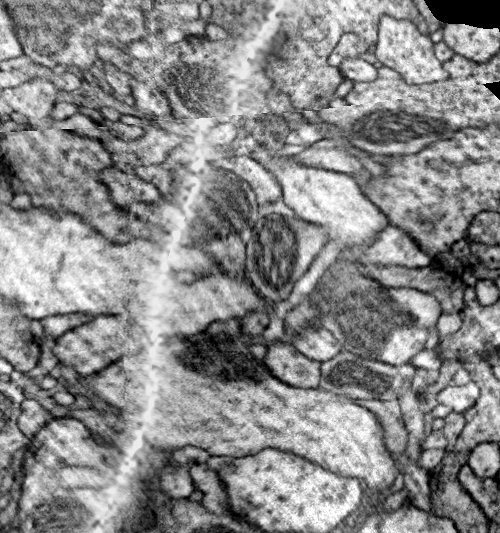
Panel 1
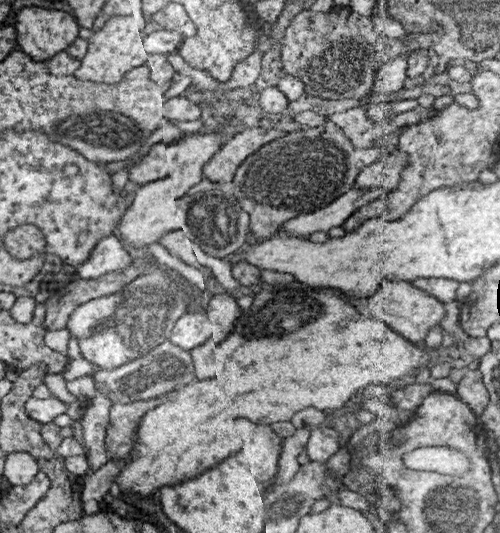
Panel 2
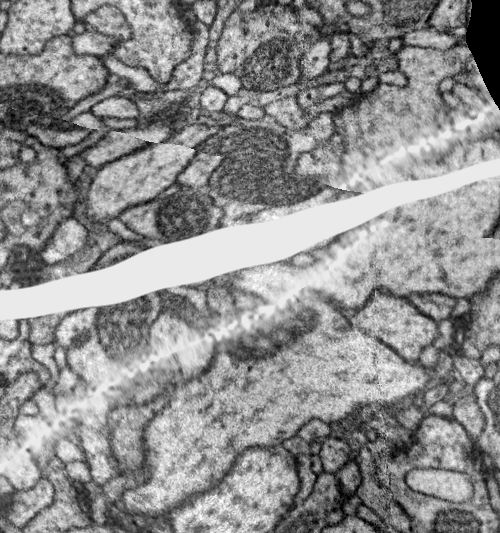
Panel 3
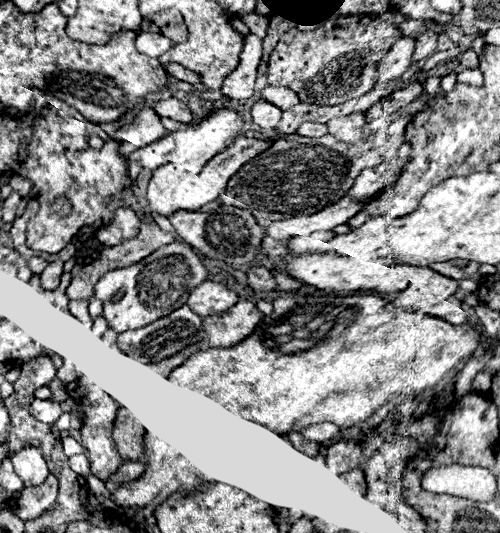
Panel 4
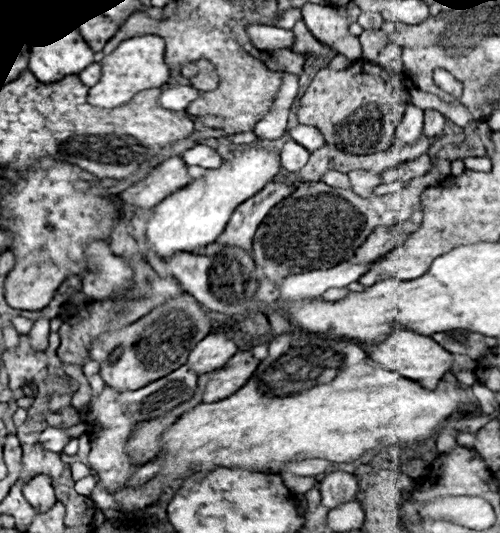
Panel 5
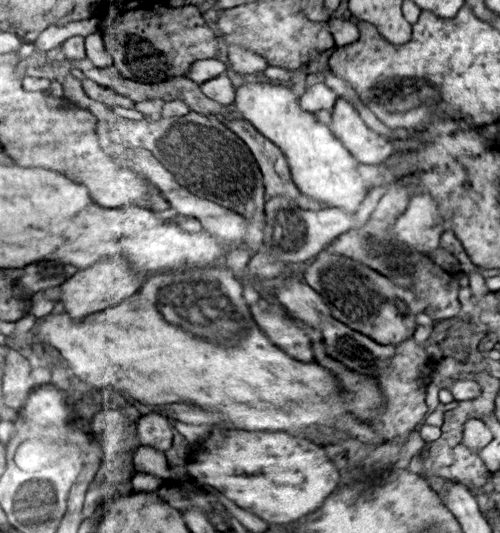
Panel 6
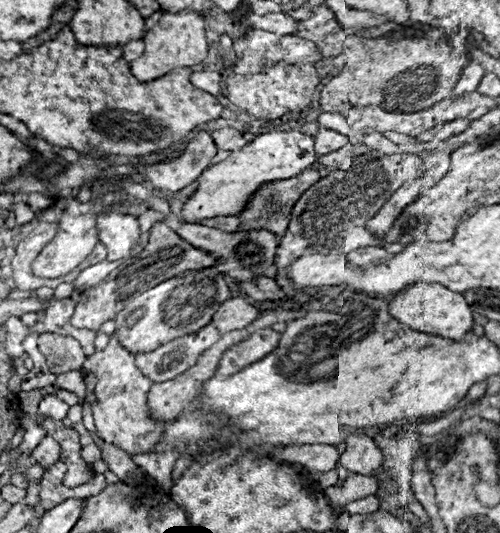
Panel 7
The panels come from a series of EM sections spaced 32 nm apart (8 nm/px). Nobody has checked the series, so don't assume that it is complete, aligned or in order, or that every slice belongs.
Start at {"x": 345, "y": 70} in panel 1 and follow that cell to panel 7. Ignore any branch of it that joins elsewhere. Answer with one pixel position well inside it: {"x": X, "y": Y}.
{"x": 207, "y": 81}

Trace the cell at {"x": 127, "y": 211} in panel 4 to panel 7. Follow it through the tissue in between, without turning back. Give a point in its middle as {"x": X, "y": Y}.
{"x": 121, "y": 232}

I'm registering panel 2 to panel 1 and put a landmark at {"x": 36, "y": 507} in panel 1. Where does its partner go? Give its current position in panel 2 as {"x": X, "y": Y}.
{"x": 476, "y": 491}

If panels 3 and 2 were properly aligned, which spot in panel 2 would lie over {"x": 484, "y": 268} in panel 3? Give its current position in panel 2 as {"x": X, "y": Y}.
{"x": 491, "y": 255}

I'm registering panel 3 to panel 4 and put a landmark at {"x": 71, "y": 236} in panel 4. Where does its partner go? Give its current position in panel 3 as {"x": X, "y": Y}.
{"x": 8, "y": 258}

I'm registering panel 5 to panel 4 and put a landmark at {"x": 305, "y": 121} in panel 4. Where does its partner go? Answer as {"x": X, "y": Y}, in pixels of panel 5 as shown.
{"x": 329, "y": 168}

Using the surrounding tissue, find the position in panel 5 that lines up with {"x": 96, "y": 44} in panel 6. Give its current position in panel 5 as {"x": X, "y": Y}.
{"x": 411, "y": 116}

